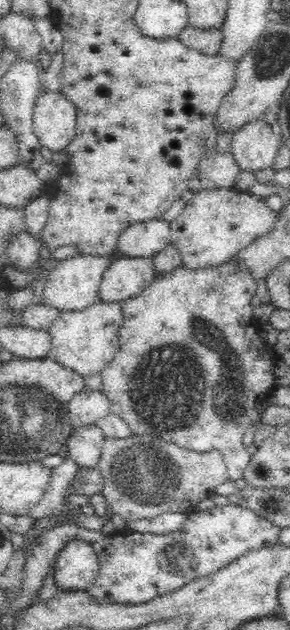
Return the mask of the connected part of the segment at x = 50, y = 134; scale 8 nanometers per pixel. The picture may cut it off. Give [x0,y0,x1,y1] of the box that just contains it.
[33,90,77,152]

